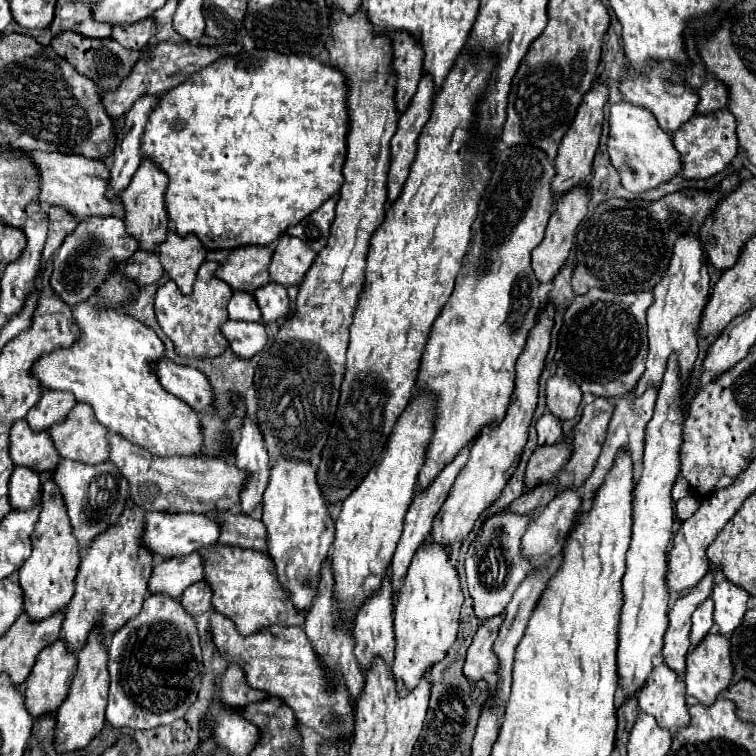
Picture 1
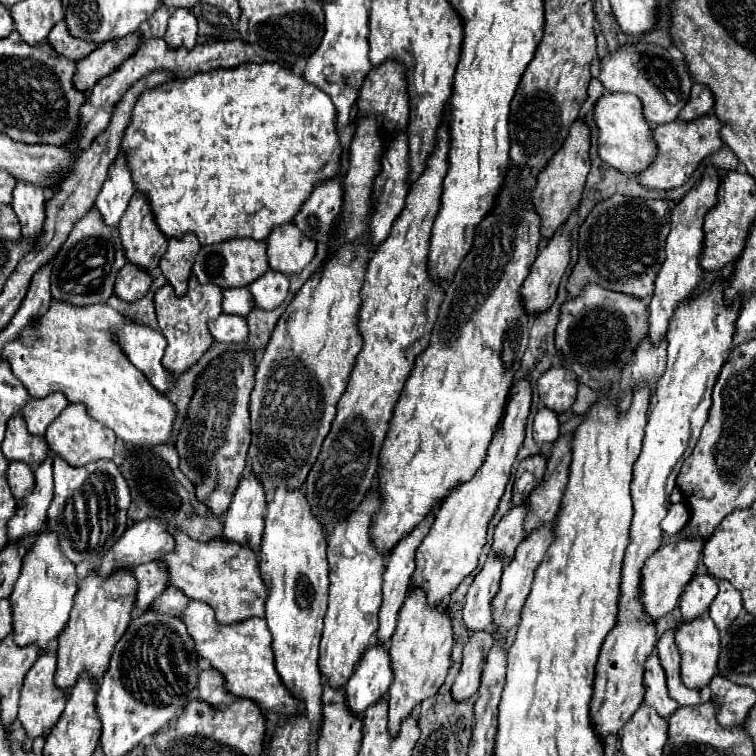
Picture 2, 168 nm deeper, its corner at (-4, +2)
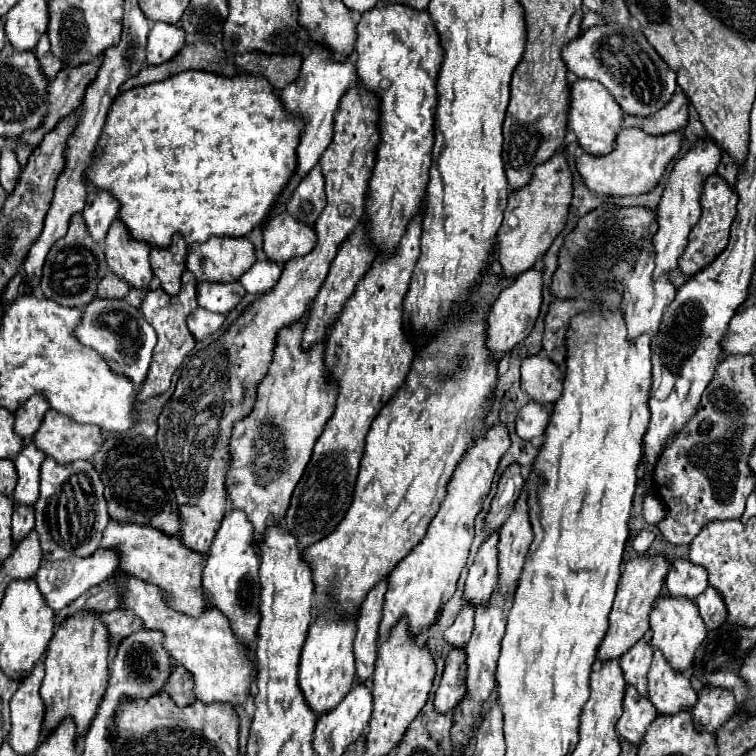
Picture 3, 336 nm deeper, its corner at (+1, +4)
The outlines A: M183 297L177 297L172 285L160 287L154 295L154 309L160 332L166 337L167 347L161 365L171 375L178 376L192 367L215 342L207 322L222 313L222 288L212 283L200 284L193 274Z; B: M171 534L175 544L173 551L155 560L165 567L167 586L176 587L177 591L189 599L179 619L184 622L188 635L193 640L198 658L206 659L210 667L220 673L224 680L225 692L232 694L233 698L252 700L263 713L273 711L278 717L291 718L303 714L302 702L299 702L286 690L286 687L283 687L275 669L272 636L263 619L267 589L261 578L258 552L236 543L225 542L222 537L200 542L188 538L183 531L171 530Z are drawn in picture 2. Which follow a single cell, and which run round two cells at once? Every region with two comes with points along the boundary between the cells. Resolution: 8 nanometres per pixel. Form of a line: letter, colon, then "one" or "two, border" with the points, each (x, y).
A: one
B: two, border (189, 600), (205, 602), (220, 623), (230, 623), (252, 616), (262, 618)

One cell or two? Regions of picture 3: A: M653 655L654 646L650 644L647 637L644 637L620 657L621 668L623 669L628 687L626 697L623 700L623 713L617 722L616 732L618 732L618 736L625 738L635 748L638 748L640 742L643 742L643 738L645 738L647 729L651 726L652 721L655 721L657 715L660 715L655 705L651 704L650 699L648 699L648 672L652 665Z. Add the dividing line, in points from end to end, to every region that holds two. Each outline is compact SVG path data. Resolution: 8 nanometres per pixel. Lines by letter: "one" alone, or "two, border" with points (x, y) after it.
A: two, border (628, 685), (632, 684), (643, 696), (647, 697)

